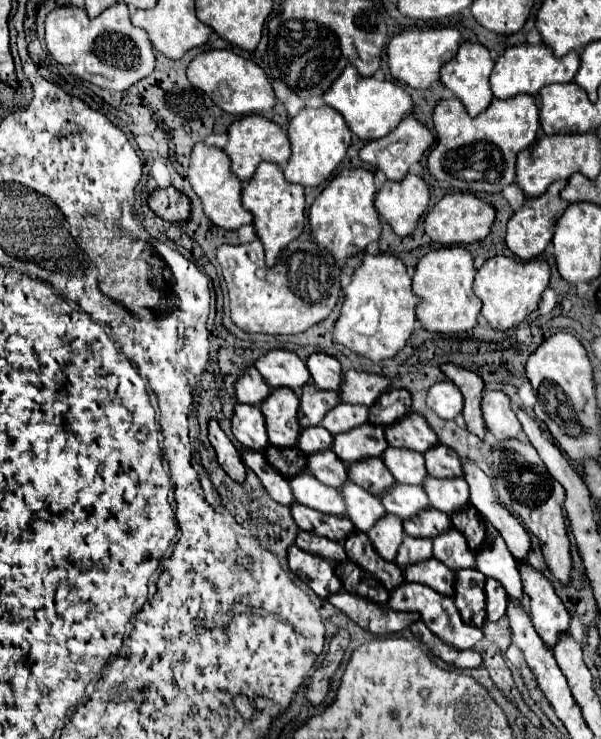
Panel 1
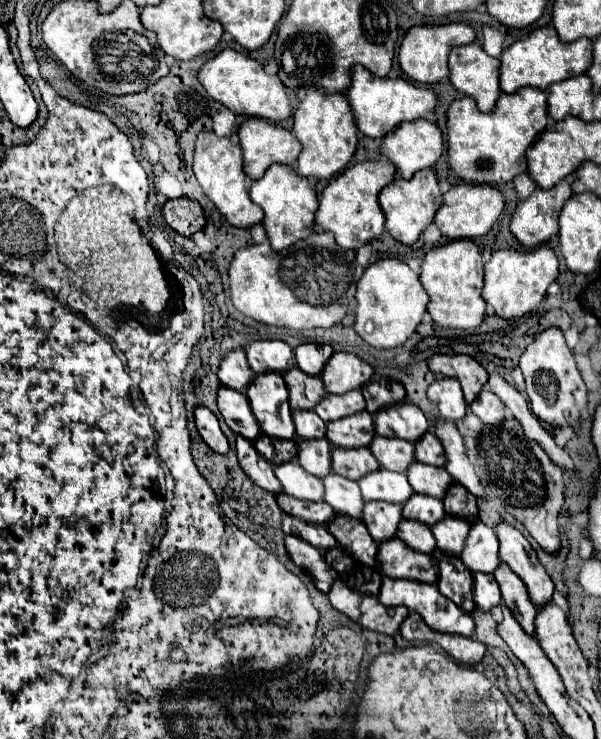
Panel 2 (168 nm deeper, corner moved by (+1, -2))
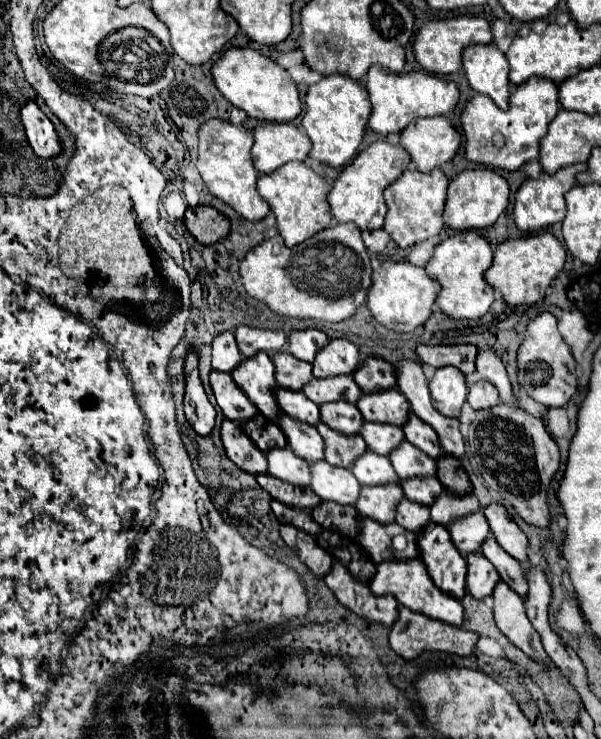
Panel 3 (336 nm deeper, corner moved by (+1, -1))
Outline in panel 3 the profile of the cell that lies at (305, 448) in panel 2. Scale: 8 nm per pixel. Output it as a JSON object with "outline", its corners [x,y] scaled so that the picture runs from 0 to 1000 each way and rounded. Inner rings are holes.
{"outline":[[[469,562],[466,581],[479,591],[483,608],[499,621],[506,621],[509,627],[522,627],[522,624],[539,621],[539,599],[536,599],[536,591],[526,583],[526,578],[499,572],[493,567],[483,567],[479,562]]]}

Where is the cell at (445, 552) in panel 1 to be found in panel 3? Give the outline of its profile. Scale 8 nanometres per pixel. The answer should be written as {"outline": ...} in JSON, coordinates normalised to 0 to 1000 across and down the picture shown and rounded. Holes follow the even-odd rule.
{"outline":[[[739,664],[732,675],[715,686],[715,705],[725,710],[735,710],[749,716],[749,710],[759,702],[769,702],[772,697],[792,694],[799,689],[795,678],[789,670],[772,670],[772,673],[752,673],[752,667]]]}

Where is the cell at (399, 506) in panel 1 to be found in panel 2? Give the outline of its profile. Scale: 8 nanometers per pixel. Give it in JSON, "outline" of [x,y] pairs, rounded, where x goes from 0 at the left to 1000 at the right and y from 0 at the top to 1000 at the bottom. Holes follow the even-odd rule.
{"outline":[[[642,633],[612,639],[596,650],[606,677],[639,677],[656,682],[672,682],[686,671],[686,658],[666,639],[649,639]]]}

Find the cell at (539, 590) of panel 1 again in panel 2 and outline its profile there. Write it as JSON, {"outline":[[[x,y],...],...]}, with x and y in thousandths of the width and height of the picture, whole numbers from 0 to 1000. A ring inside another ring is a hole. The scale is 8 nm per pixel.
{"outline":[[[832,706],[825,723],[832,731],[832,758],[842,760],[852,774],[859,774],[872,785],[885,815],[899,820],[918,812],[922,788],[915,785],[905,766],[895,760],[892,747],[885,744],[882,733],[865,723],[865,717]]]}

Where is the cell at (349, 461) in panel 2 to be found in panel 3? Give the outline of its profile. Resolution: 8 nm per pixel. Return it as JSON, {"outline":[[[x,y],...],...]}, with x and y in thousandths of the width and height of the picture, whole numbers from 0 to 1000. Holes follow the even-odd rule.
{"outline":[[[539,572],[529,575],[529,586],[536,589],[542,602],[542,610],[539,610],[542,624],[559,632],[572,632],[572,635],[586,632],[586,627],[596,618],[602,618],[612,608],[599,589],[572,589],[542,578]]]}

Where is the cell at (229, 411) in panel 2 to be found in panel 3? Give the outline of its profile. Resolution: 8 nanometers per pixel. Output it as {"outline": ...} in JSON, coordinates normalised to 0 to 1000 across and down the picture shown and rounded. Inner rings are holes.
{"outline":[[[353,502],[349,505],[349,521],[356,526],[363,551],[369,553],[376,567],[393,570],[393,572],[406,572],[406,570],[419,567],[419,562],[429,559],[426,551],[413,543],[409,532],[389,518],[383,505]]]}

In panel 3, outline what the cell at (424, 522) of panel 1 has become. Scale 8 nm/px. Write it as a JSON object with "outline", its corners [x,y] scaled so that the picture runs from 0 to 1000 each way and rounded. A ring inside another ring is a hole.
{"outline":[[[696,645],[669,651],[669,662],[682,678],[692,678],[709,686],[715,686],[739,664],[739,659],[732,659],[732,651],[725,645],[705,645],[705,648]]]}

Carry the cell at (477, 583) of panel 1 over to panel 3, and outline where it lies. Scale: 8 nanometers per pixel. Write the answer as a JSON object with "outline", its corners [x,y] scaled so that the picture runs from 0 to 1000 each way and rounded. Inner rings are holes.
{"outline":[[[715,708],[696,724],[696,740],[702,762],[712,770],[715,783],[725,794],[755,811],[775,805],[775,756],[759,746],[749,721],[739,713]]]}

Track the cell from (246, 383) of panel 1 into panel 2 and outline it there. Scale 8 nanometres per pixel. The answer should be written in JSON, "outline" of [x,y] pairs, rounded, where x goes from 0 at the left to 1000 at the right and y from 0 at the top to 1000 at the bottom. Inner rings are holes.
{"outline":[[[389,471],[383,474],[366,495],[363,495],[363,503],[359,503],[363,514],[373,520],[373,522],[383,522],[389,528],[399,528],[406,530],[409,522],[419,517],[419,501],[413,498],[413,490],[409,490],[409,482],[406,482],[406,474],[403,471]]]}

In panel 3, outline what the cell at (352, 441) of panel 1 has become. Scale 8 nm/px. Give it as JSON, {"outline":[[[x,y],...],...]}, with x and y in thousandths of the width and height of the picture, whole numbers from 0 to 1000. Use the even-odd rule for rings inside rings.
{"outline":[[[559,543],[559,545],[542,545],[532,551],[536,572],[542,572],[549,581],[559,581],[576,589],[592,589],[599,578],[606,575],[606,564],[599,553],[579,543]]]}

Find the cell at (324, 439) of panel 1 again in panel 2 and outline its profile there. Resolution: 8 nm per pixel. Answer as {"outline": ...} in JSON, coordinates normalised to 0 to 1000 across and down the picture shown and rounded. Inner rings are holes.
{"outline":[[[486,555],[486,568],[493,574],[496,593],[539,593],[542,574],[519,555]]]}

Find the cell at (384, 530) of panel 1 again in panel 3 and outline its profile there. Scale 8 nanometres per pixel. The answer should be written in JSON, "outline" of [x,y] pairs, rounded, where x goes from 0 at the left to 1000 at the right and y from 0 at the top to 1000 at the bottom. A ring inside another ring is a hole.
{"outline":[[[666,656],[602,659],[599,675],[592,678],[592,689],[602,700],[646,710],[659,702],[659,686],[666,683],[666,675],[672,675]]]}

